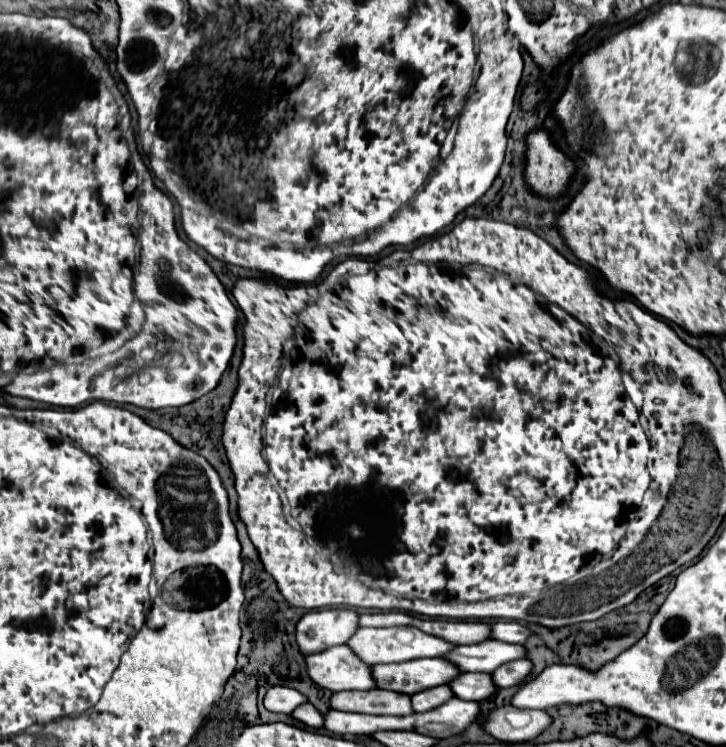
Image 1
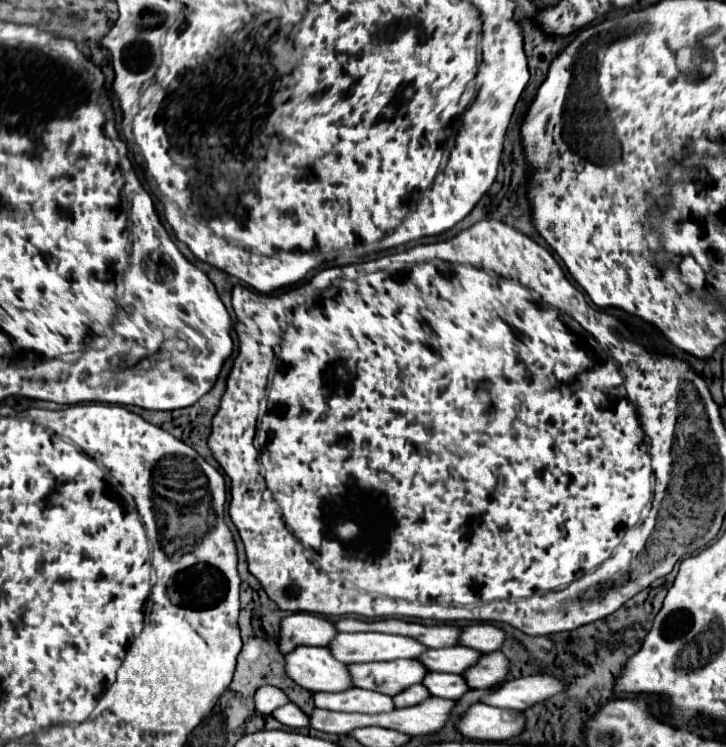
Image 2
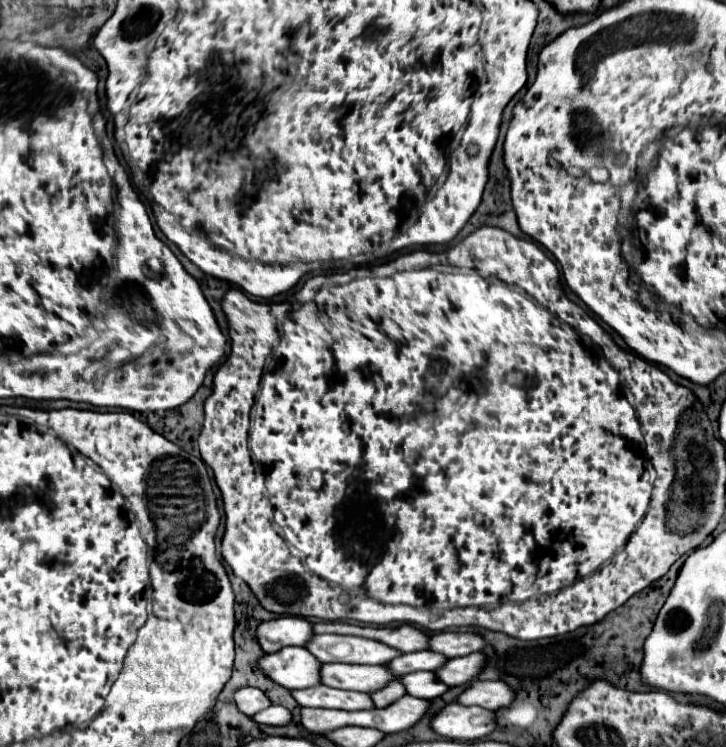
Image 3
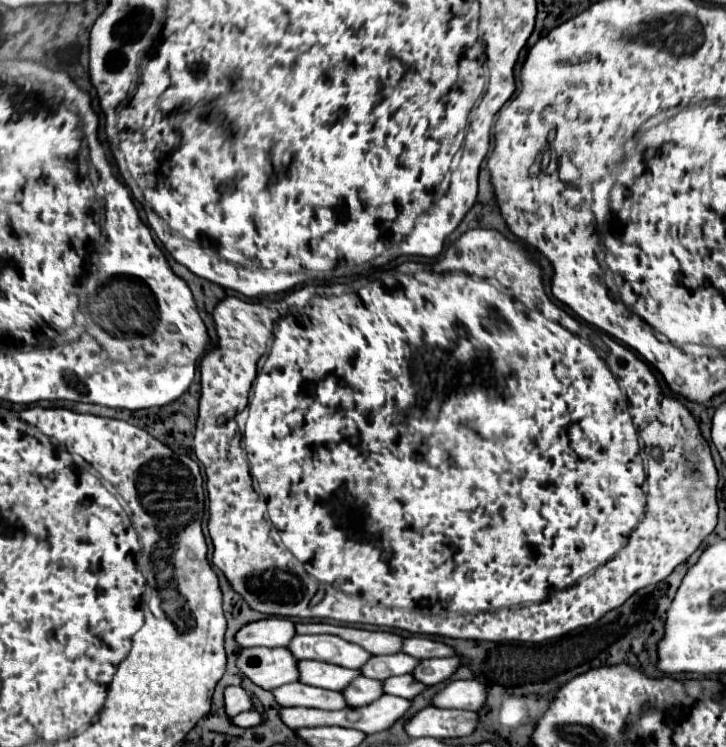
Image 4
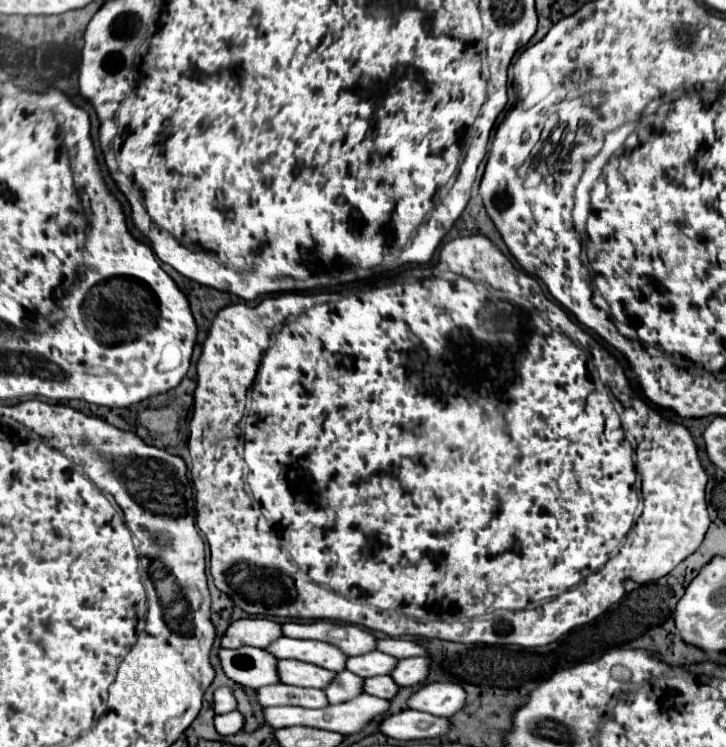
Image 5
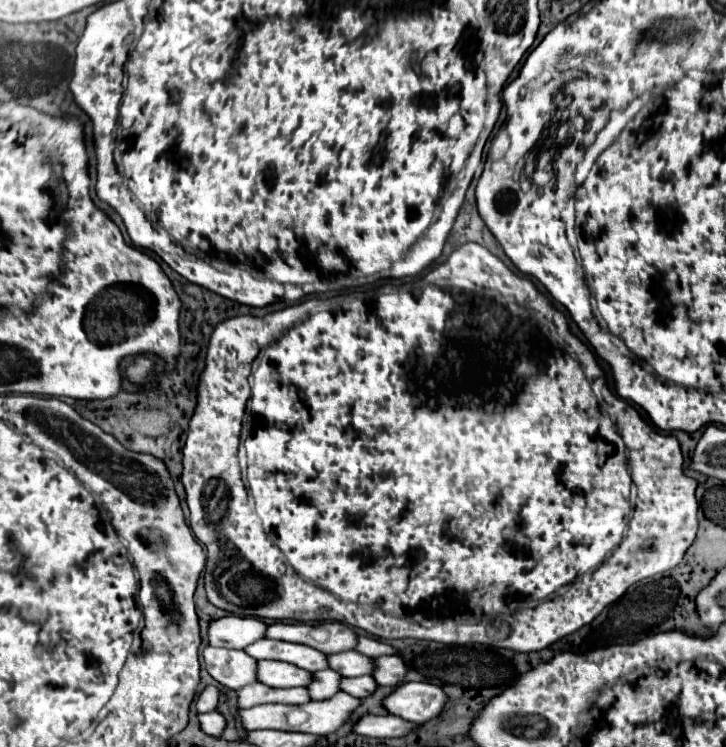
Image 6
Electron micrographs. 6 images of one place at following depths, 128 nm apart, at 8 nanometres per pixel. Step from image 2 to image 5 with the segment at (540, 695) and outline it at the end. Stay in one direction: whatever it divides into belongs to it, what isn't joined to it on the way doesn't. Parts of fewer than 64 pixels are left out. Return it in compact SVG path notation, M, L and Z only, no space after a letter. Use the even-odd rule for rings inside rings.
M432 682L424 684L410 696L408 706L412 710L430 712L436 716L454 716L466 704L466 690L458 682ZM422 708L458 708L458 710L422 710Z

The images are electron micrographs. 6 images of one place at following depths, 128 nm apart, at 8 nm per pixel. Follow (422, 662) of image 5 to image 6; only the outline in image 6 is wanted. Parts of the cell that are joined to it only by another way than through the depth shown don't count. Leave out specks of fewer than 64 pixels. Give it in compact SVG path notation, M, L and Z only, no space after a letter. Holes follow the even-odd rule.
M380 656L376 664L378 668L372 676L380 686L398 686L408 674L408 664L400 656Z

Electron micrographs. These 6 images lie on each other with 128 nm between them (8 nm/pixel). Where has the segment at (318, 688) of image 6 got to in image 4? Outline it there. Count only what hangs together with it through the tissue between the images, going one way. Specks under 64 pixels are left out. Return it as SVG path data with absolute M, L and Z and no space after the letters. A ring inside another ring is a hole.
M360 676L346 690L342 690L342 694L344 694L348 706L360 708L360 706L372 704L372 700L378 700L380 696L384 696L384 688L382 688L380 680Z

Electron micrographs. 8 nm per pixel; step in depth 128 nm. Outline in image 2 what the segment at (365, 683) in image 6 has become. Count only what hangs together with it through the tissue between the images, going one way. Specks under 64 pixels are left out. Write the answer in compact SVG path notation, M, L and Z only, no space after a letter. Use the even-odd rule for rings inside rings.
M430 672L424 682L422 682L432 696L438 698L452 698L458 700L462 698L466 692L470 692L468 682L464 682L462 676L458 674L440 674L440 672Z

